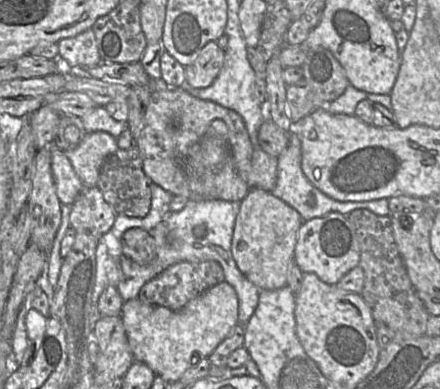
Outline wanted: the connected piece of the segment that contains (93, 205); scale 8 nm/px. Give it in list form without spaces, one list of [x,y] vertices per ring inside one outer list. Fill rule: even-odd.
[[[84,187],[69,206],[70,228],[76,233],[105,234],[113,226],[117,212],[106,202],[96,187]]]

